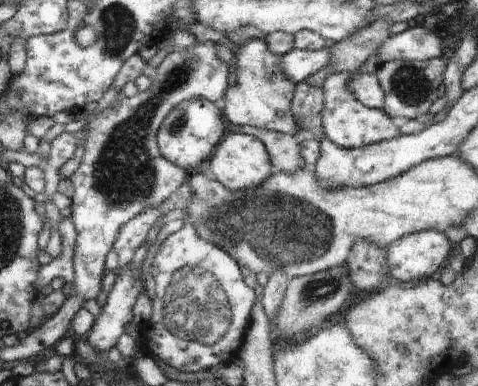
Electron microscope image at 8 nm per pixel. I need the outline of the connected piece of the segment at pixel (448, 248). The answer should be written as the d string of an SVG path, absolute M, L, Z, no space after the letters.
M420 231L403 236L384 248L387 263L389 264L389 274L394 282L408 284L408 282L422 281L432 276L436 270L440 272L447 264L450 254L457 246L450 242L444 233L440 231Z

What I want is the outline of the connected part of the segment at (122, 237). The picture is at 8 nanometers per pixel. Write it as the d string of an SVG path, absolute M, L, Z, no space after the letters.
M146 206L140 214L137 214L119 230L113 250L118 255L120 268L131 264L136 250L146 240L150 228L158 222L160 216L160 206L156 209L148 209Z

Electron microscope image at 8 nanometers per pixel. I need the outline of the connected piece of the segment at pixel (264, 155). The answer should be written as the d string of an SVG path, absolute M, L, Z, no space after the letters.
M233 133L218 143L211 156L208 174L228 190L243 191L256 189L274 172L270 155L259 138L245 133Z

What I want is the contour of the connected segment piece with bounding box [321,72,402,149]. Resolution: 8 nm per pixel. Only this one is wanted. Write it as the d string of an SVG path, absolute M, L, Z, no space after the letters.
M340 72L325 78L323 90L322 128L323 134L330 142L345 149L357 149L361 146L373 145L402 135L401 131L382 109L371 109L364 106L349 87L349 82L356 73Z

